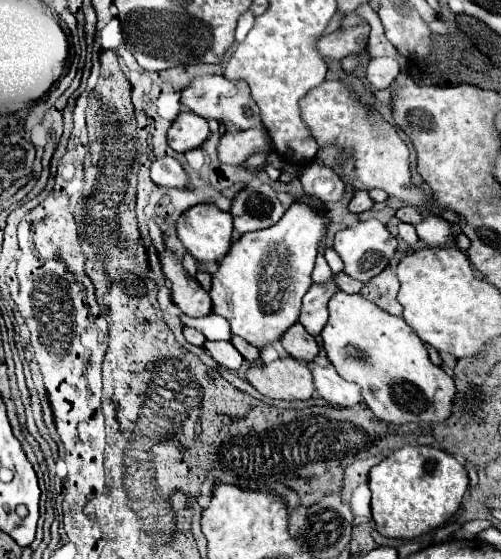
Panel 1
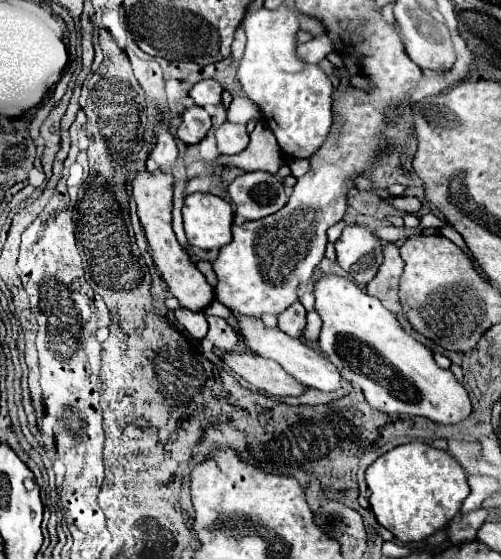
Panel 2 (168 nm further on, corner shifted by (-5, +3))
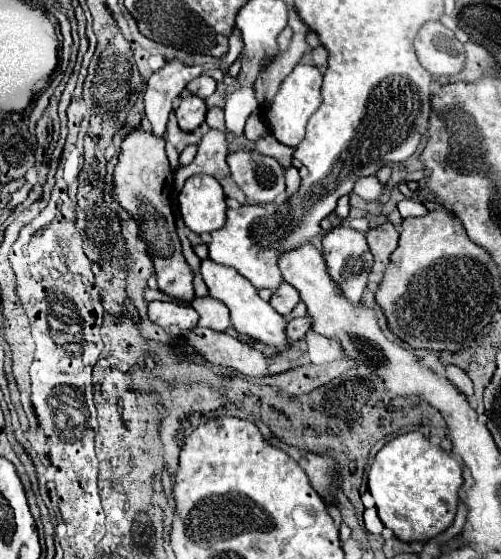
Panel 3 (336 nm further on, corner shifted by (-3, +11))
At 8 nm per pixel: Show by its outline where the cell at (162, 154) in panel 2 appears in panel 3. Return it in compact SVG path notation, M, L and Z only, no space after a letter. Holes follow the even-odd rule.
M170 60L162 70L154 72L150 76L150 94L148 94L148 82L146 82L146 118L152 124L152 134L162 138L168 124L168 114L174 110L174 98L180 96L180 92L186 88L188 82L192 82L196 76L200 76L204 70L202 66L186 66L180 60Z

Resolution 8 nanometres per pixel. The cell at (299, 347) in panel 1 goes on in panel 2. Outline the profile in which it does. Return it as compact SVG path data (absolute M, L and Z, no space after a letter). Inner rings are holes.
M300 302L292 304L290 308L286 308L286 312L278 316L278 328L294 338L300 338L304 326L306 326L306 310Z

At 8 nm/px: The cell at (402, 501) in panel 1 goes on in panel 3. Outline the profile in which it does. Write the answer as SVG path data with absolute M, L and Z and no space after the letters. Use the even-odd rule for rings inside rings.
M408 432L390 440L376 456L368 472L368 490L376 500L376 510L386 528L390 528L396 538L404 542L426 542L436 534L444 532L456 514L458 490L464 484L462 466L440 446L432 446L422 432Z

